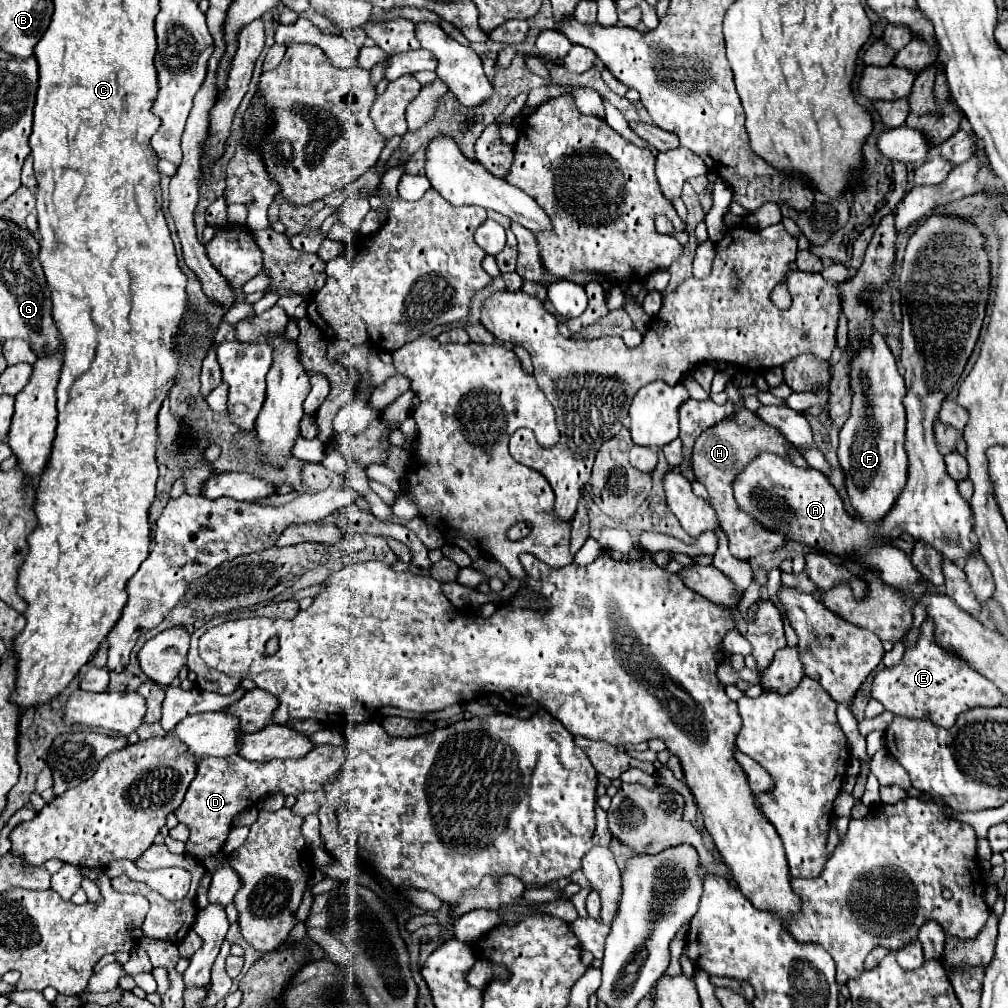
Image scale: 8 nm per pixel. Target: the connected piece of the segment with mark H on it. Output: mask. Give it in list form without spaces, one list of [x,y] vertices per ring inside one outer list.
[[[730,378],[726,382],[725,392],[734,402],[734,413],[732,418],[725,418],[722,422],[710,426],[708,430],[704,430],[700,434],[700,438],[694,444],[694,474],[696,480],[702,482],[710,494],[710,504],[716,510],[718,518],[720,518],[720,526],[722,530],[728,534],[730,540],[730,554],[740,558],[740,560],[752,560],[754,556],[758,556],[760,552],[772,552],[778,550],[784,544],[784,536],[764,530],[762,526],[758,526],[752,518],[748,518],[742,510],[738,510],[736,500],[732,496],[732,480],[736,478],[736,474],[740,474],[740,470],[744,470],[744,466],[758,454],[758,452],[776,452],[780,456],[786,458],[786,438],[772,426],[762,424],[760,418],[756,416],[748,416],[748,409],[740,404],[740,395],[738,386],[734,382],[734,378]]]

